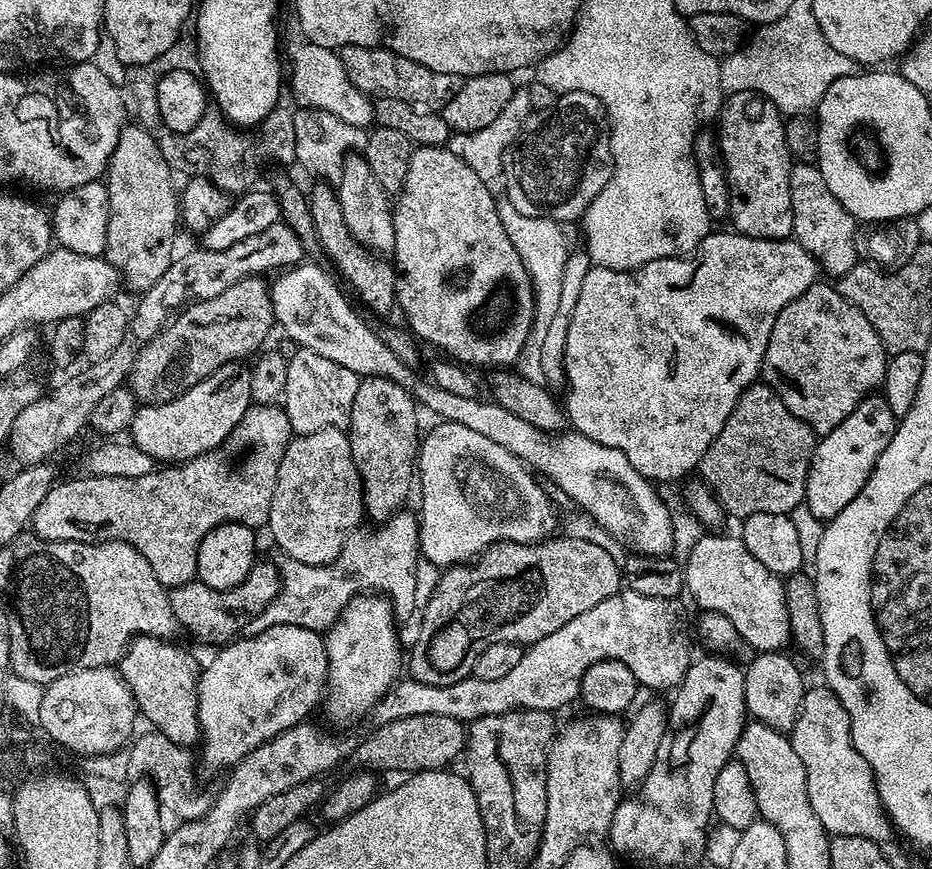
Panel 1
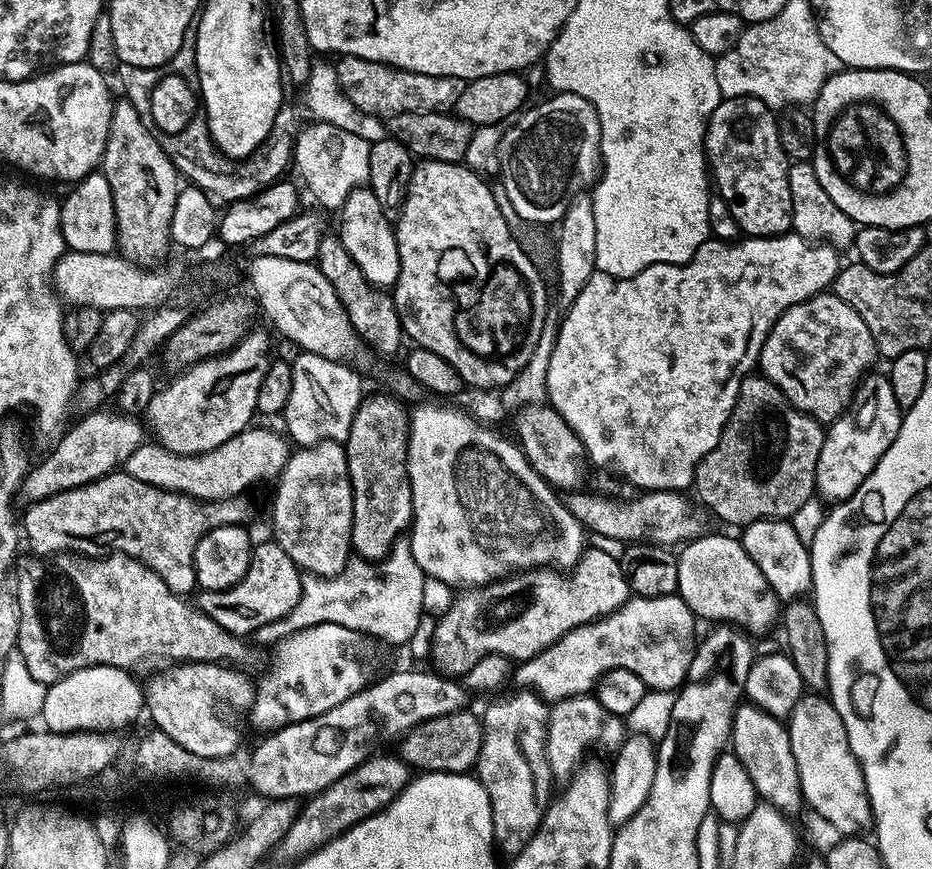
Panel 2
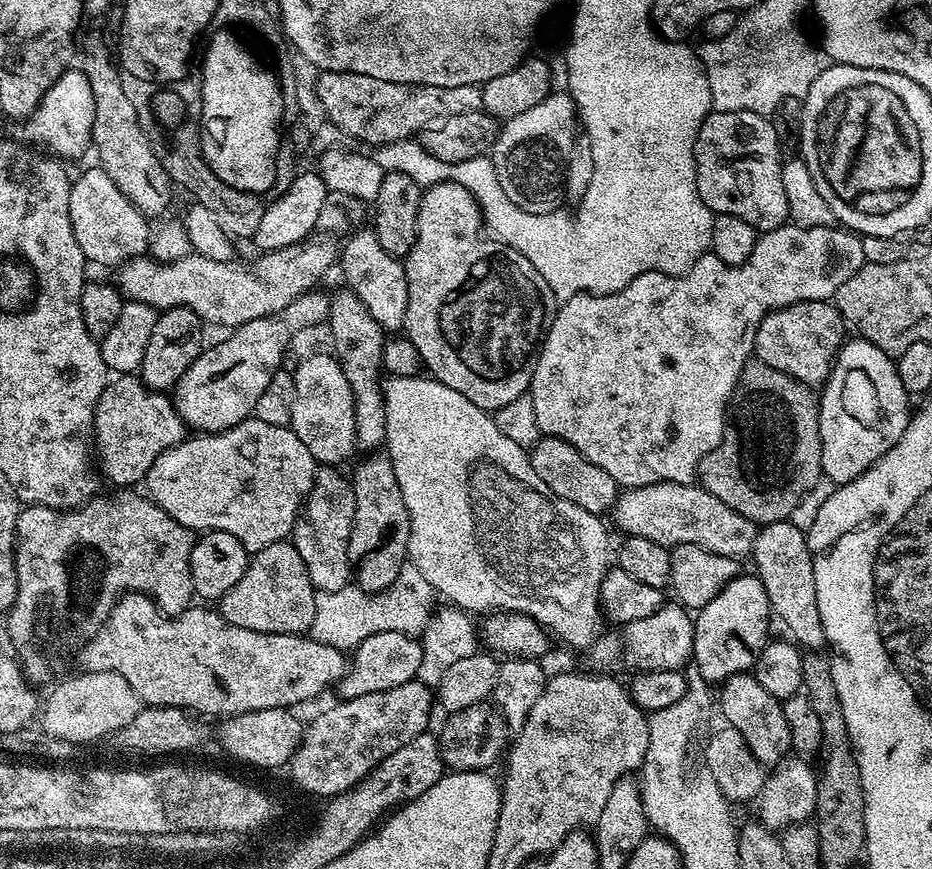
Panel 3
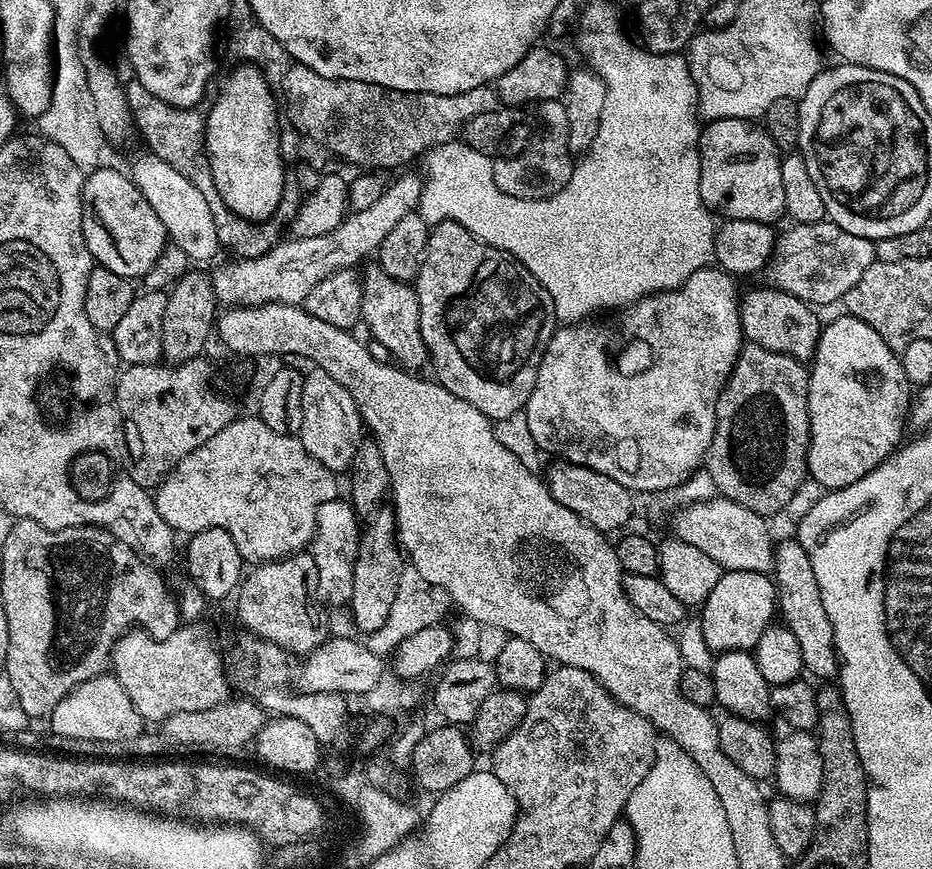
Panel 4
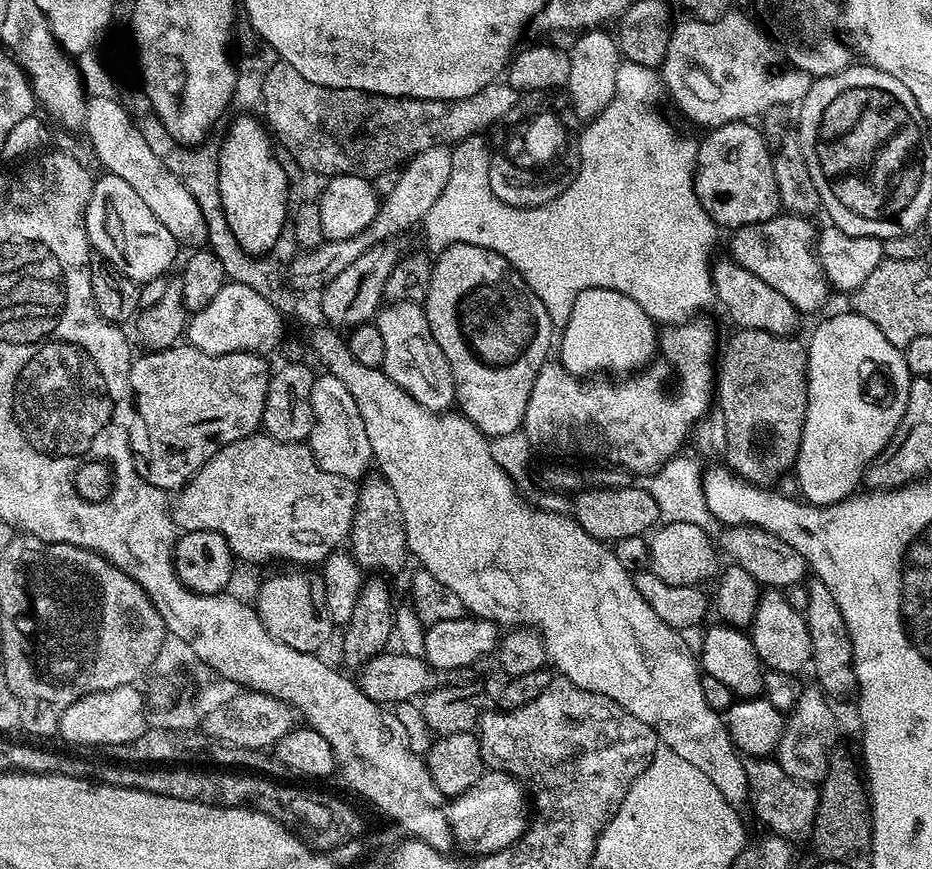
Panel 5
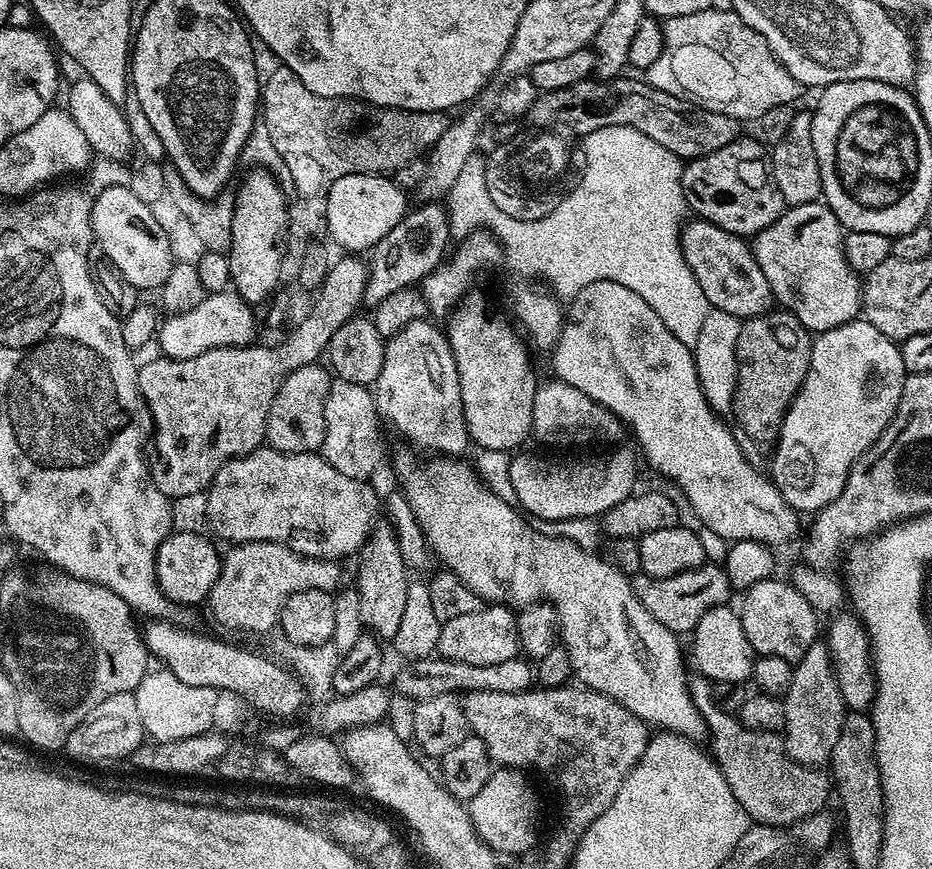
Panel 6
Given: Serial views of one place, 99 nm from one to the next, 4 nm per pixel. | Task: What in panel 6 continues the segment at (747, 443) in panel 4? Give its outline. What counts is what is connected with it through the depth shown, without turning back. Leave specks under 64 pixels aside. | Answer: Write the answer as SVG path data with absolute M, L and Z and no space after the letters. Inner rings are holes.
M769 310L762 316L752 316L740 325L738 350L736 351L736 402L734 420L737 420L752 436L775 437L780 423L796 397L796 391L803 386L812 361L813 337L807 328L802 327L798 318L787 310Z

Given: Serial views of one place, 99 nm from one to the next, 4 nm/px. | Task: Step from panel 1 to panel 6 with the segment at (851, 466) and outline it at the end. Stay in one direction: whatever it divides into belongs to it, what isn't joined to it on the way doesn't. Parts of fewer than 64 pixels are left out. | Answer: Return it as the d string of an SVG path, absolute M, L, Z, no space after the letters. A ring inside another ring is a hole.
M863 318L851 320L829 332L819 333L812 342L812 361L804 384L796 391L796 397L775 437L776 453L772 456L770 479L786 502L798 514L815 514L842 494L846 478L854 462L886 430L894 418L896 407L904 393L906 373L897 341L886 338L882 330L874 330Z

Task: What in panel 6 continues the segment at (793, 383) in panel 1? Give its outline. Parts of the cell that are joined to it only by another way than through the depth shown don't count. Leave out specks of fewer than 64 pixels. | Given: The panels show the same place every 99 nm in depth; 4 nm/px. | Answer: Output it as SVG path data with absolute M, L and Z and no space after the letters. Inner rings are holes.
M692 218L680 229L680 245L686 258L686 266L690 266L694 278L698 278L698 286L702 286L702 294L706 294L712 308L726 310L726 314L734 314L743 322L752 316L762 316L773 307L774 297L766 282L766 274L762 274L762 270L756 265L747 239L722 230L722 226L714 226L709 220Z

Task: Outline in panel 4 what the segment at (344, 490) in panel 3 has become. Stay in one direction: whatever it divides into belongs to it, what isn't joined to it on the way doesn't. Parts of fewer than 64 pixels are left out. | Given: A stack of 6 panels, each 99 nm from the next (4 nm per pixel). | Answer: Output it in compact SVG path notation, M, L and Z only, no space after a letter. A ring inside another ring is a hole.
M337 498L326 502L318 510L316 532L312 535L310 553L318 566L317 594L325 605L333 604L336 610L351 605L354 594L354 562L358 558L361 521L347 499Z

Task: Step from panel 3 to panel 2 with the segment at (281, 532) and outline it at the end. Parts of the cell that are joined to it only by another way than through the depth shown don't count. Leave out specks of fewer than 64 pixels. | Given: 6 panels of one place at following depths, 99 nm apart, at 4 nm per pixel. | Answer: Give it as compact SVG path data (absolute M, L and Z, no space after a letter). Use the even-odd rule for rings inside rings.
M249 426L216 449L192 456L172 453L159 442L145 442L130 454L126 471L138 478L138 482L165 488L167 492L181 492L194 500L230 500L263 480L275 481L279 477L290 455L289 441L281 436L268 428Z

